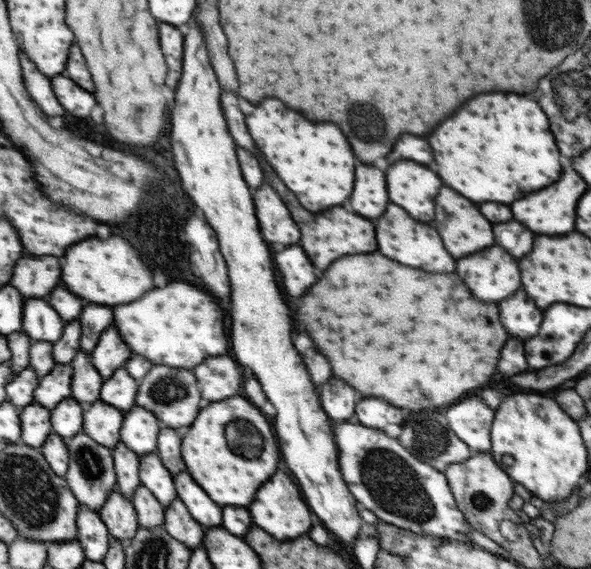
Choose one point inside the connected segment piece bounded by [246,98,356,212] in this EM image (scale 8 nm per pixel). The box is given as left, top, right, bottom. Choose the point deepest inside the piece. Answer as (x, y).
(316, 162)

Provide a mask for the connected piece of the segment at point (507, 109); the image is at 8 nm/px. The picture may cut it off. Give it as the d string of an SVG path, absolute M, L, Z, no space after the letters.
M512 92L482 94L472 98L452 118L442 122L440 128L436 128L436 132L428 138L428 142L432 148L436 148L434 162L438 164L440 176L444 176L444 184L456 188L456 192L464 192L464 196L476 202L510 204L520 198L520 190L522 196L526 196L530 192L550 186L562 174L560 152L550 132L546 114L538 106L538 102Z

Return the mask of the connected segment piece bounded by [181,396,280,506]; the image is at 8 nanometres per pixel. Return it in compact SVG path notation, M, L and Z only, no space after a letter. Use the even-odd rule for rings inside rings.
M232 396L228 400L212 402L212 404L206 403L203 410L200 411L199 418L183 432L181 453L192 478L220 506L248 506L254 500L254 494L258 492L258 488L276 472L276 464L280 460L276 436L268 424L268 418L264 414L260 414L258 407L250 406L250 402L244 400L242 396ZM236 418L244 418L244 420L258 418L260 420L260 434L264 436L264 448L262 448L260 458L246 460L228 450L224 428L228 422L232 422Z

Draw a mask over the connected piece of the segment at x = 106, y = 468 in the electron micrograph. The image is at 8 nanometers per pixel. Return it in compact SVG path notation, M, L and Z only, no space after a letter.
M82 432L74 438L66 437L65 439L73 456L73 462L70 463L66 478L69 480L76 496L79 497L81 504L87 504L90 508L99 511L117 486L113 451L111 448L100 444L86 432Z

